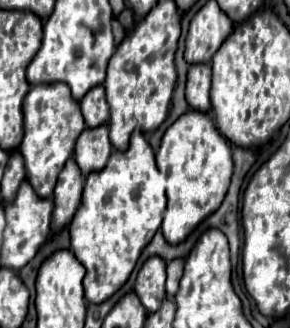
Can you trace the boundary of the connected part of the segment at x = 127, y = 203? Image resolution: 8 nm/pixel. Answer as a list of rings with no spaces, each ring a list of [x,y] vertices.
[[[134,131],[128,151],[112,151],[106,167],[86,177],[82,205],[70,223],[72,253],[86,267],[84,297],[88,299],[88,303],[96,303],[96,305],[104,303],[128,281],[142,249],[146,247],[146,243],[150,243],[154,233],[160,229],[164,211],[166,211],[166,179],[164,175],[160,175],[156,167],[154,151],[148,145],[144,133]]]

